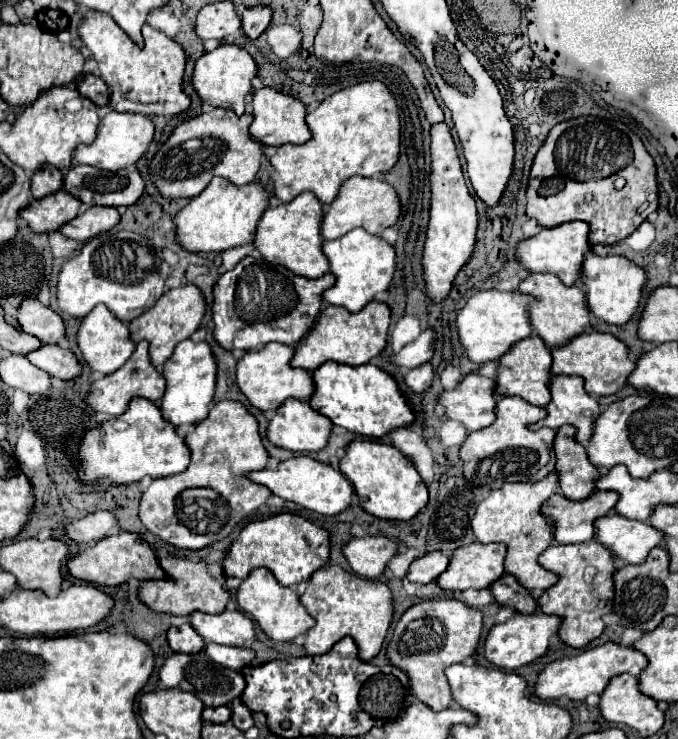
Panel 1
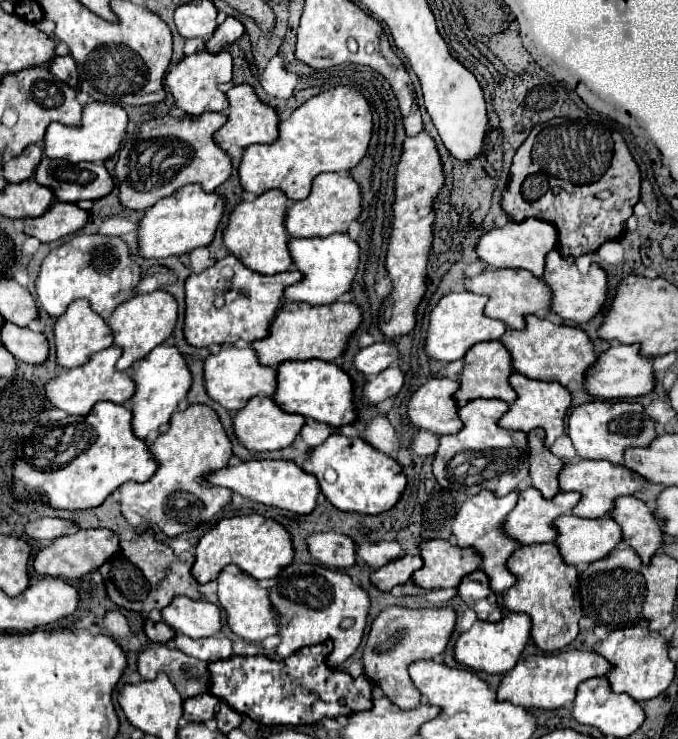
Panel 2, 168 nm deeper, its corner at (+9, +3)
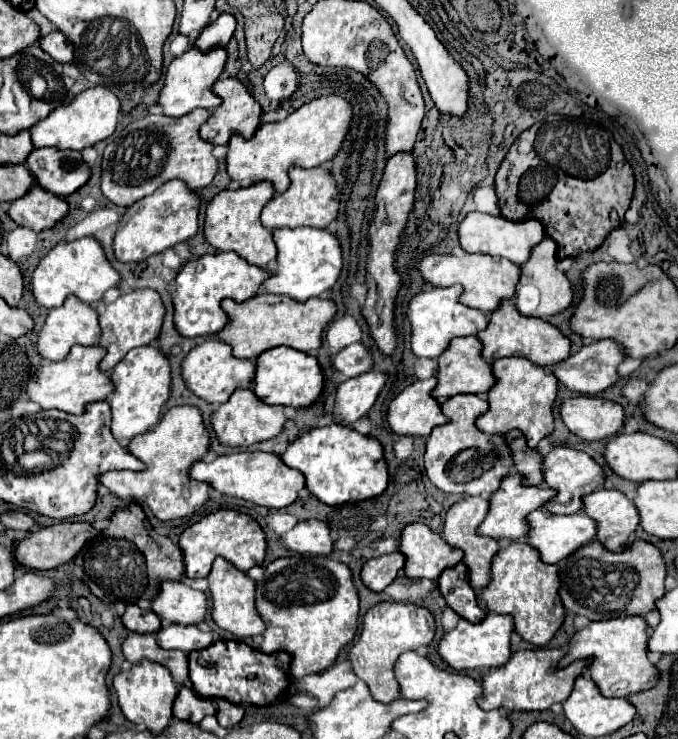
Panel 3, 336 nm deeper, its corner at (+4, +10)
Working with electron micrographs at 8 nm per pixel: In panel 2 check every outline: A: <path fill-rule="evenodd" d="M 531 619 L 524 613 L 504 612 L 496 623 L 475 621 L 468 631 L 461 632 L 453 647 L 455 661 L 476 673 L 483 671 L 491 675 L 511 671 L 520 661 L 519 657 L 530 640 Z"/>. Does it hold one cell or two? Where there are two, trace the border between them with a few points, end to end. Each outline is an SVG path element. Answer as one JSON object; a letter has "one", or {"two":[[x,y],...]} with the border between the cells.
{"A":"one"}

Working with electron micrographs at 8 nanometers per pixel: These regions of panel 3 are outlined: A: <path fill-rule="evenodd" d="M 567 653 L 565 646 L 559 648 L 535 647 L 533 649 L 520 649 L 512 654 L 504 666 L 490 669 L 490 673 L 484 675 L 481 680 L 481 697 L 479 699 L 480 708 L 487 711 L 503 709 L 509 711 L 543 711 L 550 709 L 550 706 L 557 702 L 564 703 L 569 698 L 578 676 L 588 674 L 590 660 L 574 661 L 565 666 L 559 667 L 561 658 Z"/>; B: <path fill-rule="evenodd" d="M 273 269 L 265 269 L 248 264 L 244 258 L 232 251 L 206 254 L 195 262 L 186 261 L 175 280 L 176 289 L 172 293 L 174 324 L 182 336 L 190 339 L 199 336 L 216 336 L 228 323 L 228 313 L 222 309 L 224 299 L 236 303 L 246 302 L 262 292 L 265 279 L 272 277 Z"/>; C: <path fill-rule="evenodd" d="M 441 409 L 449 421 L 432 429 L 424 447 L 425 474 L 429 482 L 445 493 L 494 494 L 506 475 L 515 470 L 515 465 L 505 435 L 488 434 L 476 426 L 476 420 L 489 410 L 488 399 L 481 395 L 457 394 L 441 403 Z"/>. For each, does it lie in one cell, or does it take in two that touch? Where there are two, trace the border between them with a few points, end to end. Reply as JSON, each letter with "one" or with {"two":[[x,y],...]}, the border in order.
{"A":"one","B":"one","C":"one"}

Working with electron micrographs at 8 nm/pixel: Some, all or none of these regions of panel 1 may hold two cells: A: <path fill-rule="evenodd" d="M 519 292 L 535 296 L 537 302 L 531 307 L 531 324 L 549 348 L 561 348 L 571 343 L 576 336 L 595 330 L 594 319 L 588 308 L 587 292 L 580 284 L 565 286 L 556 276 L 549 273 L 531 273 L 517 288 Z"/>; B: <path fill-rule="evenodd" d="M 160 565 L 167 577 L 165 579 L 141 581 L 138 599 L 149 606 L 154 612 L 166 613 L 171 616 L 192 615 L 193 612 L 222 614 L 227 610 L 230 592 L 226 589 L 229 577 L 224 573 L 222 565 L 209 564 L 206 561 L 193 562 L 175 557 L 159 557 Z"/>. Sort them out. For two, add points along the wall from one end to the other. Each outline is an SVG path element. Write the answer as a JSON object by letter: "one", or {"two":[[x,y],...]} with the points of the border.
{"A":"one","B":"one"}

